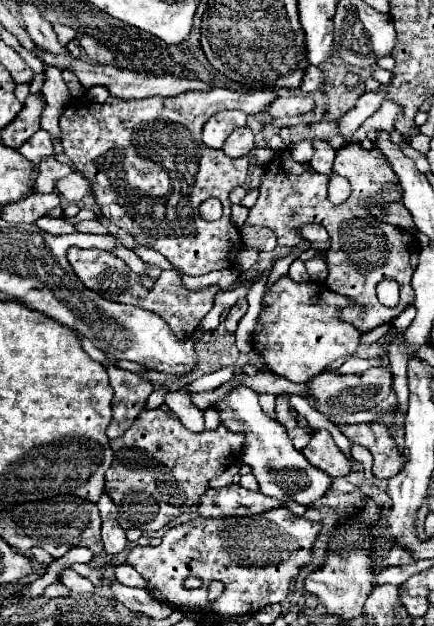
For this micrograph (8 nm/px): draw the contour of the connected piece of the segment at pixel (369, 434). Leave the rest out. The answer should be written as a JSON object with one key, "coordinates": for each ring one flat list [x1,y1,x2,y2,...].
{"coordinates":[[379,421,359,423,359,425,341,425,339,427,353,443,367,447,373,455,373,475,389,479,403,467,403,457,399,447,391,439,389,427]]}

